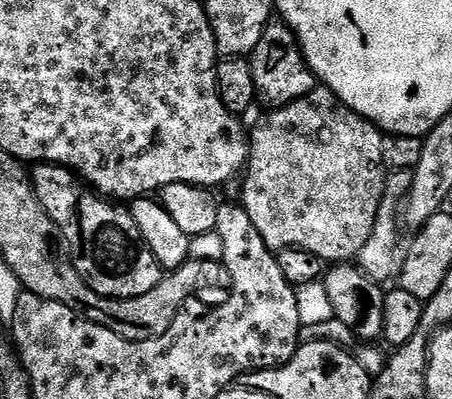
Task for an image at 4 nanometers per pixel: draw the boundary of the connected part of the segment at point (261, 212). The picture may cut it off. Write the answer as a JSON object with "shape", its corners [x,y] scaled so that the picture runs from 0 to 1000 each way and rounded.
{"shape":[[[717,221],[580,283],[573,311],[555,331],[551,404],[538,429],[542,469],[529,506],[546,541],[555,541],[564,571],[573,571],[595,627],[662,622],[697,632],[721,662],[788,649],[823,591],[850,491],[856,421],[847,411],[845,343],[845,328],[823,306],[768,271],[741,231]]]}

